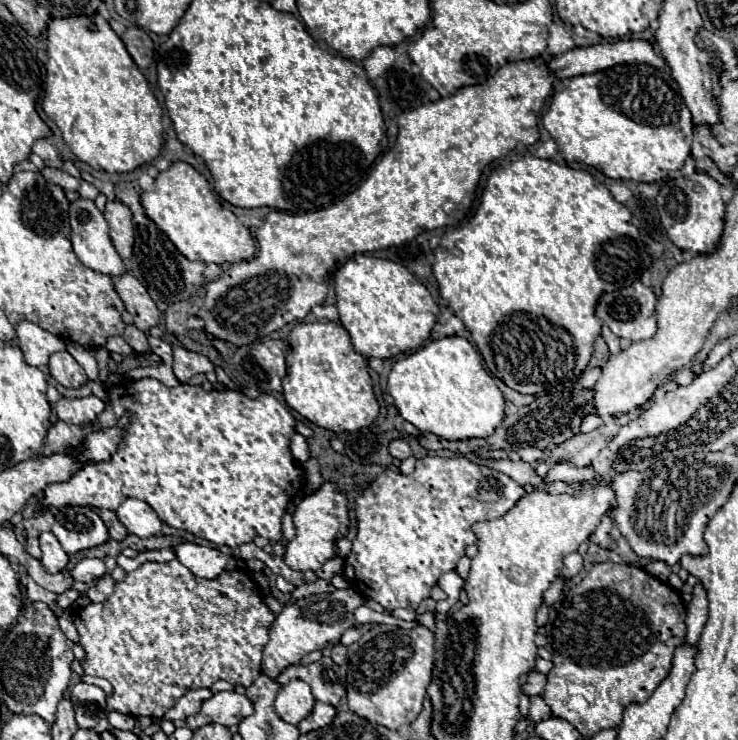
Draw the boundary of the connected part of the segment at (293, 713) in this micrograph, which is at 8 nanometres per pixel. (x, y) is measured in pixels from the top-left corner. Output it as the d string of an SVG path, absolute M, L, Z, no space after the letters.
M291 680L289 684L285 684L275 700L277 714L289 724L299 724L303 718L309 716L313 706L315 698L309 684L303 680Z

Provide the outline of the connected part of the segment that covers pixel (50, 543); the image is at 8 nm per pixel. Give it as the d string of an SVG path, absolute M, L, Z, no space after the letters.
M41 532L39 534L39 542L41 542L41 552L43 552L43 558L41 558L41 564L47 572L55 574L55 572L63 572L65 566L67 566L67 552L61 548L59 540L55 538L53 532Z

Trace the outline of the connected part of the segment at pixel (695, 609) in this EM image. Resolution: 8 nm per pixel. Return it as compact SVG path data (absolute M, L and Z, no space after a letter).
M700 583L693 589L693 598L687 604L687 644L697 644L697 640L701 638L703 626L707 622L707 592Z

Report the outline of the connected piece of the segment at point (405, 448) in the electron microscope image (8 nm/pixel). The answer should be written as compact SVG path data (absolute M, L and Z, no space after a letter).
M391 440L389 442L389 452L397 460L405 460L405 458L411 456L411 448L409 448L409 444L405 440Z

